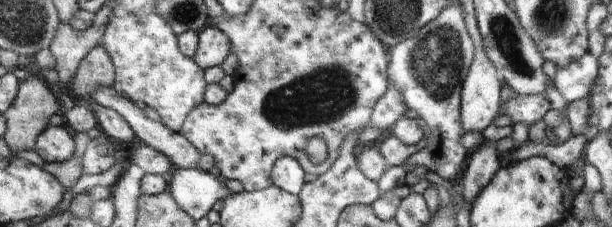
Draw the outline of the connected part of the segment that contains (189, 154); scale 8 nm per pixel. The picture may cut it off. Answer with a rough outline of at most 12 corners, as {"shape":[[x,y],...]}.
{"shape":[[115,87],[92,100],[120,112],[139,143],[178,169],[200,169],[202,153],[184,134],[146,116]]}

